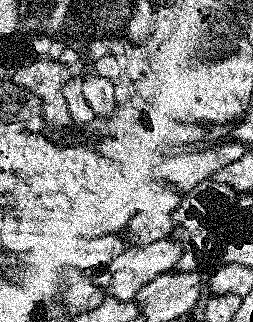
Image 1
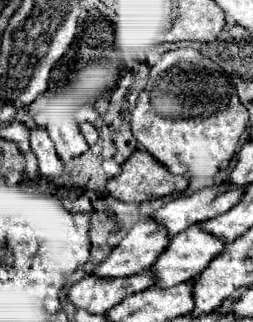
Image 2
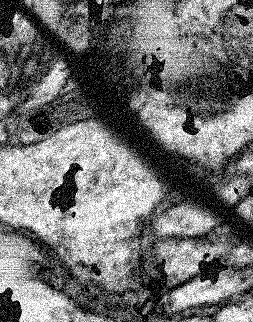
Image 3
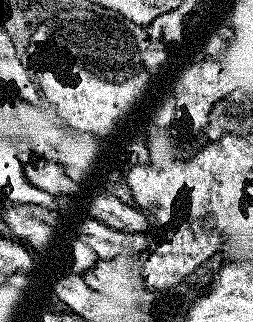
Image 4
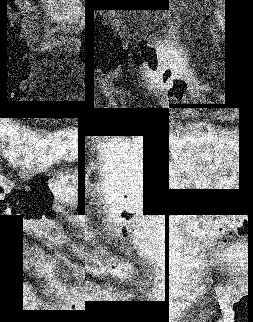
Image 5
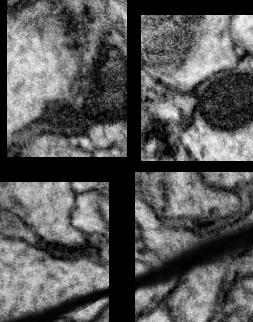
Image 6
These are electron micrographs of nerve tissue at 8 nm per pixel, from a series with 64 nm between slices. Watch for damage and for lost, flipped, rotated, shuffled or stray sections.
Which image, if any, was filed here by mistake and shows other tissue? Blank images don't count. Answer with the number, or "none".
none

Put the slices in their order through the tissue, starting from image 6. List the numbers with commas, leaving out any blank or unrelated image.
6, 4, 1, 2, 5, 3

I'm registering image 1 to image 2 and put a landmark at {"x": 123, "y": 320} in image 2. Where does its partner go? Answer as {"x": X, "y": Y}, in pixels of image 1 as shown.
{"x": 121, "y": 271}

